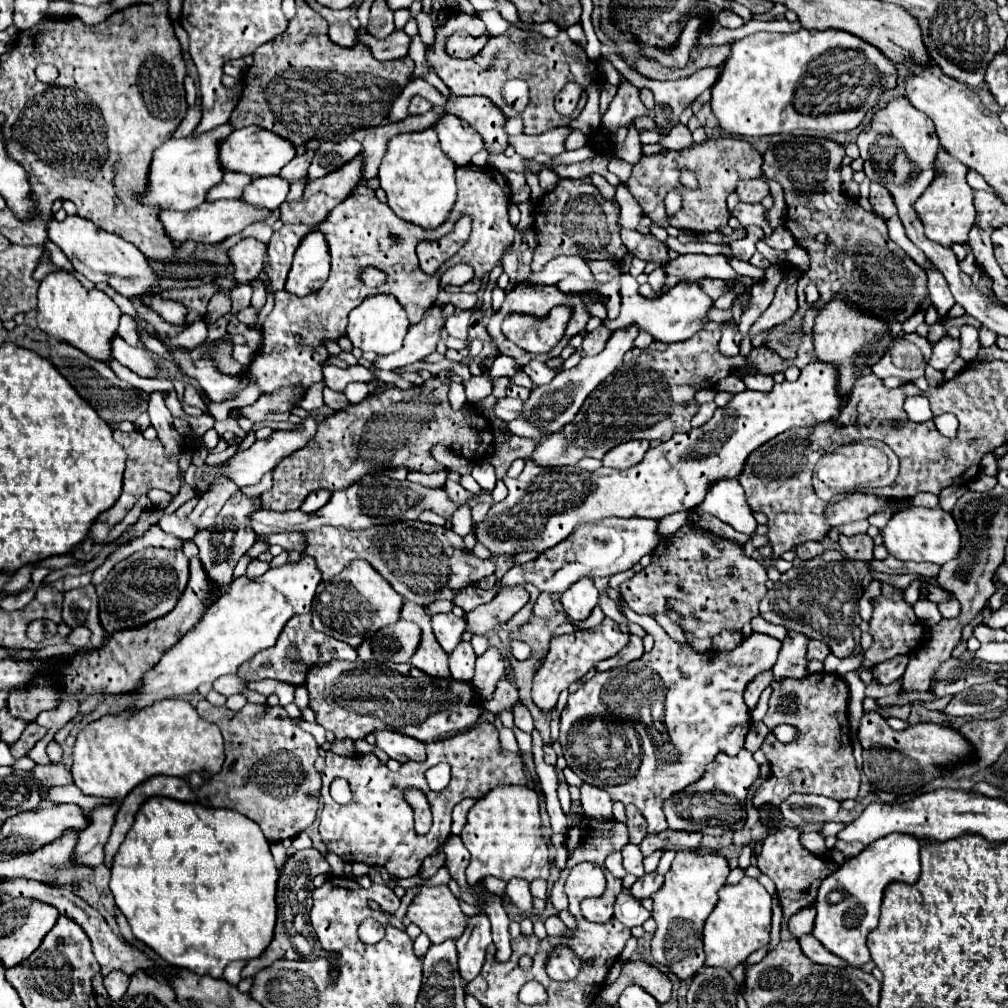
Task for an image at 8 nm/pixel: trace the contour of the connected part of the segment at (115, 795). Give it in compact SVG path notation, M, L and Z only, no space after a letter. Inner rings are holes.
M164 699L134 715L104 715L88 723L76 739L72 775L84 795L122 801L142 781L154 775L188 777L192 771L218 773L224 763L220 729L204 721L196 709L180 699Z

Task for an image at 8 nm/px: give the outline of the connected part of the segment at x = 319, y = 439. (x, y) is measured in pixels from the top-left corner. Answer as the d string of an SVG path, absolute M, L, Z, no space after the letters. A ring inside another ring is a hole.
M428 379L426 383L412 387L408 391L402 389L386 389L382 393L372 393L364 401L356 405L346 405L344 409L336 411L332 417L326 421L318 423L316 437L302 449L294 451L290 457L282 459L278 467L274 469L274 487L270 491L270 509L272 511L290 511L298 509L302 501L306 499L308 493L316 489L328 489L336 491L342 487L348 487L348 483L358 481L362 475L376 475L384 469L394 469L394 467L406 467L408 471L422 471L422 473L434 473L442 471L442 465L432 457L432 445L442 443L450 451L476 461L478 457L482 459L488 451L488 447L494 441L494 433L488 427L488 421L474 409L460 409L452 411L448 405L448 385L450 381L440 381L440 379Z

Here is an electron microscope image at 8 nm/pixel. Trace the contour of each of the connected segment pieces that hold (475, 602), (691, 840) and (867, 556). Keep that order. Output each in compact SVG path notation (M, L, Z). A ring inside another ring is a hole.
M468 585L464 591L460 591L460 593L458 593L458 597L454 597L454 599L452 599L452 603L454 603L454 605L458 605L464 613L468 613L468 611L476 609L478 605L488 603L488 601L494 597L494 593L496 593L496 589L482 591L482 589L476 589L476 587L470 587L470 585Z
M662 831L658 835L646 835L640 843L640 851L644 857L652 855L654 851L666 849L696 849L702 841L702 833L684 833L684 831Z
M854 535L854 537L840 537L840 549L844 551L844 555L852 561L860 559L860 561L870 561L874 559L872 549L874 549L874 541L870 535Z

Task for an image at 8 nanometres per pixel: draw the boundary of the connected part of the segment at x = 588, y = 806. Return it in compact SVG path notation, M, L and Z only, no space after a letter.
M582 785L582 807L584 815L592 819L614 819L612 815L612 799L606 795L606 791L594 787L594 785Z

